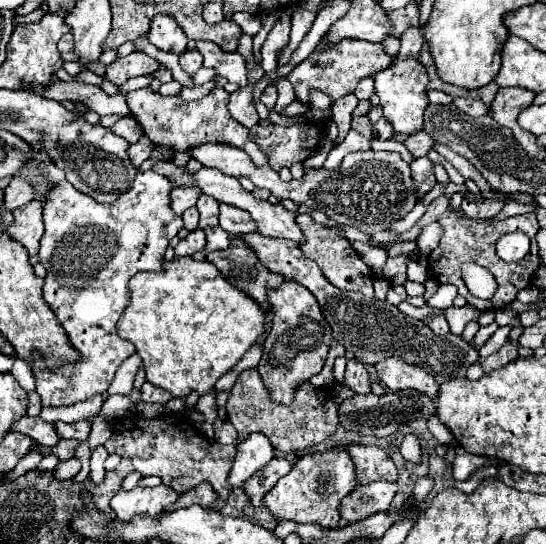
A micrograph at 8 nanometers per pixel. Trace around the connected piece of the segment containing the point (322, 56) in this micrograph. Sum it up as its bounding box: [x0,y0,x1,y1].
[287,39,393,105]

